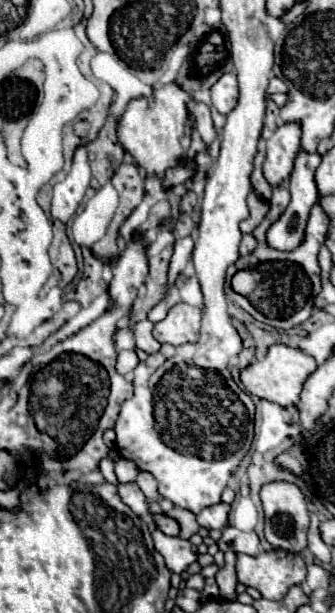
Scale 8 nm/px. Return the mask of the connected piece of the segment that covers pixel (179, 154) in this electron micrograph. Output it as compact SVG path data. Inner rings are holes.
M168 83L162 89L156 89L152 97L134 99L128 103L122 121L118 123L118 141L126 153L130 153L144 169L146 177L154 175L164 179L166 169L178 167L188 161L188 147L190 147L190 123L188 123L188 103L190 95L182 91L176 83Z

